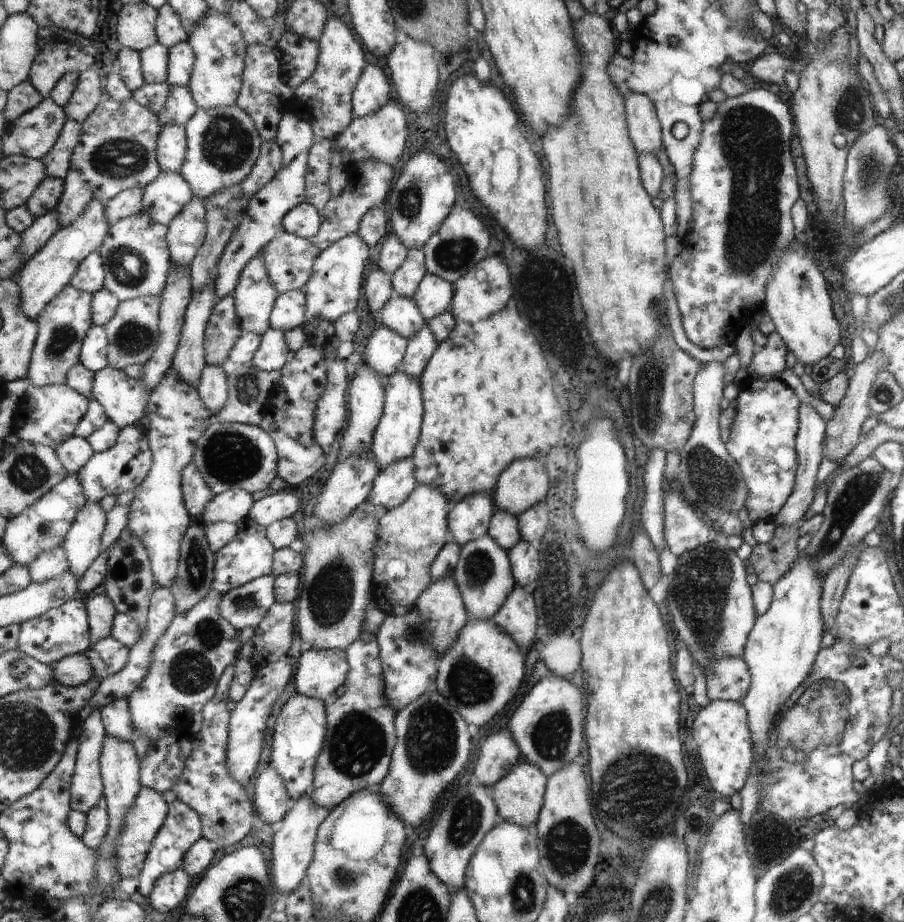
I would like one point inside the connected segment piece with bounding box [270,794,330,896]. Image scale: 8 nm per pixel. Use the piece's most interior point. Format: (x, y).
(293, 846)

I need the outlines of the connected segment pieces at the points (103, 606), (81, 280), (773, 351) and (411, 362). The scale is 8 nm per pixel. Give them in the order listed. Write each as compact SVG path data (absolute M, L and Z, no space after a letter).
M107 593L87 598L92 624L92 644L113 636L114 622L120 613L112 597Z
M96 250L82 262L82 266L72 279L71 284L76 286L78 290L84 290L84 292L94 295L103 290L106 282L106 262L103 260L100 250Z
M774 332L767 336L766 346L758 348L748 368L751 378L762 380L780 380L786 370L788 349L782 337Z
M425 322L424 328L418 330L416 336L407 340L407 342L407 350L403 358L401 371L406 372L408 376L416 378L416 380L420 380L428 360L432 358L432 354L436 350L436 338L434 338L432 330L428 328L428 323Z

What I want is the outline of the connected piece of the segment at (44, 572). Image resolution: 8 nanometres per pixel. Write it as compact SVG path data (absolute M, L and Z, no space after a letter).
M65 547L44 552L34 564L31 564L33 582L48 582L60 576L66 576L71 570L71 564Z

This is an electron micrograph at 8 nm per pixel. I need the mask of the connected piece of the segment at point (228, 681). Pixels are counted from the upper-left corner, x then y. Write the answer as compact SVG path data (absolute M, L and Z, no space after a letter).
M236 663L231 664L220 681L217 696L207 704L204 712L202 730L194 737L195 750L188 766L180 778L180 782L173 788L178 798L186 804L192 805L203 817L203 831L216 847L228 848L236 846L254 824L254 804L250 802L242 784L230 774L228 768L228 746L231 736L232 711L228 708L232 682L236 678Z

